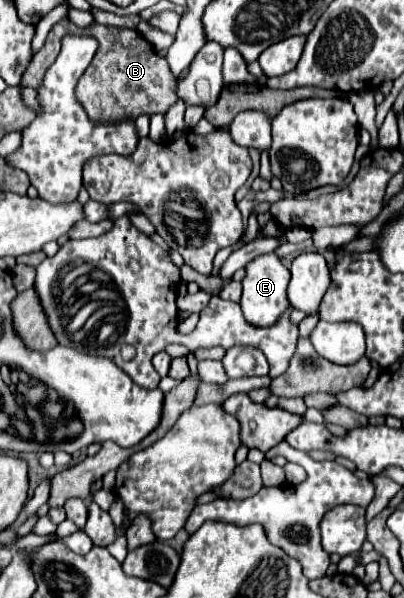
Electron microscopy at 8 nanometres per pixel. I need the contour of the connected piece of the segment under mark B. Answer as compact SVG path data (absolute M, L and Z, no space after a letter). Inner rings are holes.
M68 19L56 23L50 29L44 47L32 57L30 65L26 67L20 85L28 85L32 89L38 89L42 85L44 73L56 61L56 55L60 53L62 37L66 35L90 35L98 41L98 51L74 89L78 103L84 107L84 111L88 113L94 125L134 121L138 115L144 115L144 113L146 115L166 113L178 101L178 95L176 95L178 81L172 75L168 61L164 57L158 57L154 47L138 31L104 27L98 23L94 23L90 29L78 29Z

